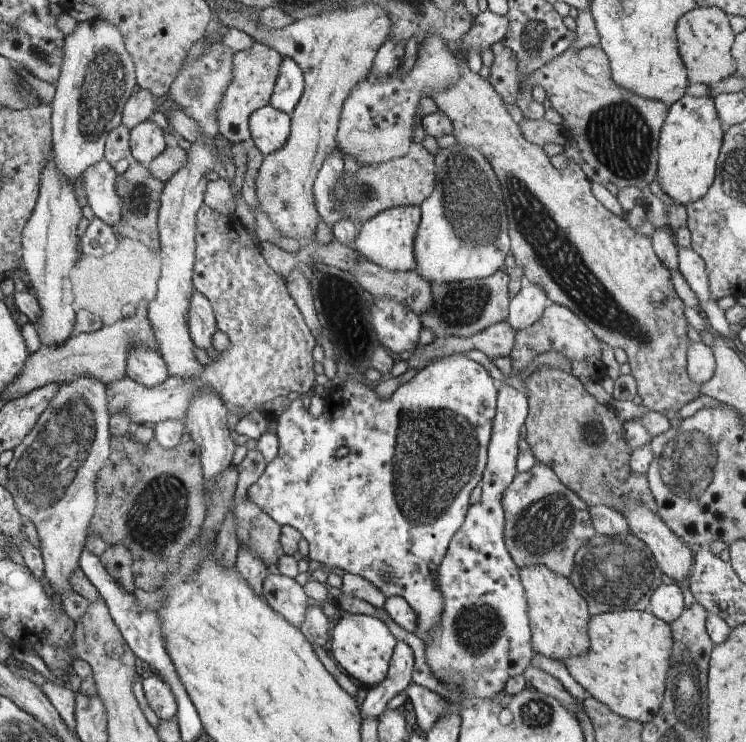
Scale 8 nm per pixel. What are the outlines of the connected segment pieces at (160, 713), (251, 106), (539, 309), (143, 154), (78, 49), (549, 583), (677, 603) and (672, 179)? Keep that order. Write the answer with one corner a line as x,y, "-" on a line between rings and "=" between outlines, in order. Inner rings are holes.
156,676
142,680
148,706
160,721
170,721
177,715
177,700
168,684
=
255,41
248,50
236,51
233,54
233,80
228,86
217,112
220,136
230,143
242,143
250,140
250,116
256,110
269,105
273,89
277,85
281,64
284,62
282,54
276,49
=
524,283
523,288
509,300
507,320
515,332
535,324
550,306
547,293
539,286
=
143,121
129,130
131,160
152,163
170,145
167,135
154,122
=
98,18
80,22
72,35
65,38
63,66
57,81
56,96
52,100
53,156
56,168
74,183
77,178
102,161
104,142
112,128
120,126
122,108
134,92
134,66
128,56
128,66
120,68
126,60
122,33
116,26
-
120,68
120,86
116,70
=
543,565
519,568
519,576
527,601
532,644
538,654
559,661
586,656
591,646
588,627
592,616
588,602
577,592
569,578
558,575
=
679,584
661,585
650,597
648,611
670,625
685,610
686,602
682,591
=
685,95
669,108
659,135
657,180
663,193
677,205
688,205
706,195
717,172
725,131
712,96

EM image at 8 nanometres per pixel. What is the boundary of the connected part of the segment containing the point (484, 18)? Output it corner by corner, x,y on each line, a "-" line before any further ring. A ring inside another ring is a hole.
491,11
480,12
475,17
475,27
465,36
464,50
468,48
478,48
484,51
492,48
495,43
502,41
509,33
508,16
499,16

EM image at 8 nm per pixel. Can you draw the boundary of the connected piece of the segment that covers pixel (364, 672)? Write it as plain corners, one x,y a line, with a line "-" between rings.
344,614
338,622
334,622
330,643
327,649
333,659
363,689
376,686
386,678
392,650
396,646
396,638
387,624
371,615

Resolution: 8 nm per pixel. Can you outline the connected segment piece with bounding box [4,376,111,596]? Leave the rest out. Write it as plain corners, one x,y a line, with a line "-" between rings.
82,377
76,378
76,380
66,383
61,386
59,392
52,400
49,407
42,414
41,419
37,421
36,427
30,432
29,436
26,436
25,440
22,440
22,444
17,448
14,448
14,458
8,467
5,468
7,471
5,488
9,490
10,494
14,497
14,502
22,517
28,518
38,531
38,537
40,538
40,544
42,545
42,557
44,558
45,565
45,579
50,584
52,590
58,590
58,596
72,590
70,578
72,574
78,569
78,558
82,554
82,548
84,548
84,542
88,538
88,526
90,525
90,520
92,520
92,514
94,513
94,508
96,508
96,500
99,500
99,496
96,496
96,480
100,479
101,472
104,470
106,462
109,462
110,455
110,418
111,414
109,412
109,398
108,398
108,388
106,384
94,379
93,377

